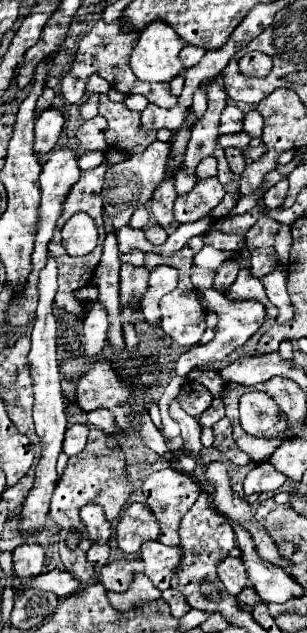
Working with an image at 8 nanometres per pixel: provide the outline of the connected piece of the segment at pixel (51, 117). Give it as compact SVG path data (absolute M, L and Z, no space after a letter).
M47 108L39 114L35 122L35 152L39 156L45 156L55 146L55 142L59 140L63 122L65 118L57 108Z

